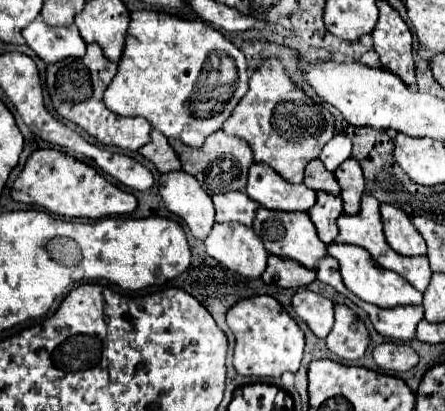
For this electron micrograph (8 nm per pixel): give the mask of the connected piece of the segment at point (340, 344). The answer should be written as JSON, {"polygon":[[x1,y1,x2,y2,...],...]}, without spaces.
{"polygon":[[335,304,335,326,325,338,327,348,343,360,359,360,369,344,363,320,345,304]]}

